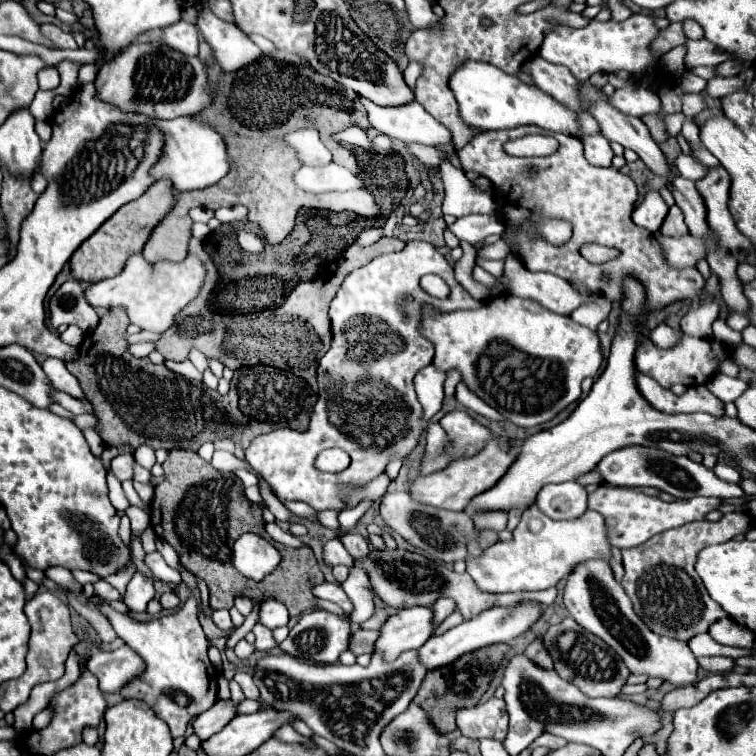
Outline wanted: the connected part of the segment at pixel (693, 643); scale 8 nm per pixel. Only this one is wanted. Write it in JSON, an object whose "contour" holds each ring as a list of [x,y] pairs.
{"contour":[[[707,632],[693,636],[687,644],[695,656],[729,656],[729,658],[737,660],[739,656],[749,656],[749,652],[753,652],[753,650],[723,646],[723,644],[715,642]]]}

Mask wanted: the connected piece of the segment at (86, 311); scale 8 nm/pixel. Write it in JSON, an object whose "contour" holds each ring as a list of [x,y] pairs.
{"contour":[[[69,280],[55,292],[55,296],[49,302],[53,328],[57,328],[59,324],[75,324],[85,334],[91,332],[91,328],[95,328],[95,324],[99,322],[99,316],[95,308],[87,304],[83,292],[85,288],[83,288],[83,282],[79,280]]]}

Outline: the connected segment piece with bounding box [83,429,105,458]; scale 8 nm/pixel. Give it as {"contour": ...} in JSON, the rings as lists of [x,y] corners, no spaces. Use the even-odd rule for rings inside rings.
{"contour":[[[91,429],[83,430],[83,435],[85,436],[85,439],[88,442],[93,455],[97,458],[101,458],[105,445],[101,440],[100,436]]]}

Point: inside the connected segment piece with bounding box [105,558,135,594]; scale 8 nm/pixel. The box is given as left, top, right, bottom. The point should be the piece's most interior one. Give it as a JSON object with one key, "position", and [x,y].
{"position":[119,579]}

